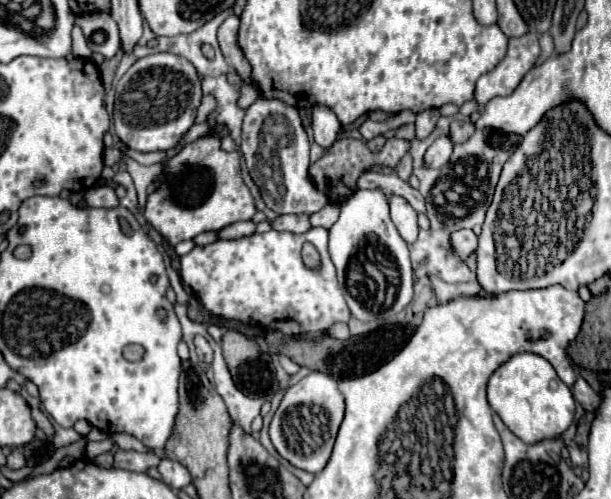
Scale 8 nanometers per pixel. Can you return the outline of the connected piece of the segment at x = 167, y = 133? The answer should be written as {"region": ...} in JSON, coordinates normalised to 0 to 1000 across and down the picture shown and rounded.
{"region":[[[250,106],[241,110],[214,130],[214,138],[195,158],[191,186],[188,186],[188,222],[185,222],[185,246],[188,267],[195,279],[224,303],[264,303],[283,295],[316,251],[322,214],[329,210],[329,154],[306,126],[306,118],[283,110],[283,106]]]}

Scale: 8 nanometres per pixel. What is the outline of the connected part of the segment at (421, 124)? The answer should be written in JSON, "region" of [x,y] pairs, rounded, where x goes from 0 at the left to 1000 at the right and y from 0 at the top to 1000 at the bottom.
{"region":[[[699,218],[699,222],[686,226],[682,242],[679,242],[679,275],[682,279],[702,275],[705,263],[712,259],[712,251],[715,251],[715,238],[718,238],[718,222],[715,218]]]}

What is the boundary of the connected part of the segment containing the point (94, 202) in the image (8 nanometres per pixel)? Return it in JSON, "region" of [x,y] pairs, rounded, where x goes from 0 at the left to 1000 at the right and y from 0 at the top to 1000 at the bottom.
{"region":[[[152,375],[149,383],[142,383],[142,411],[165,415],[165,419],[185,419],[195,411],[195,403],[182,375]]]}

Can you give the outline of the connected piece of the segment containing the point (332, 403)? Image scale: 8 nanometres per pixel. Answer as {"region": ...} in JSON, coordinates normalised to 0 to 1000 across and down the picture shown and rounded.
{"region":[[[516,743],[493,760],[489,768],[476,772],[466,784],[466,796],[457,820],[450,824],[440,856],[440,872],[453,908],[496,944],[506,944],[512,952],[522,948],[542,916],[545,888],[561,844],[561,824],[565,824],[561,792],[545,756]]]}

